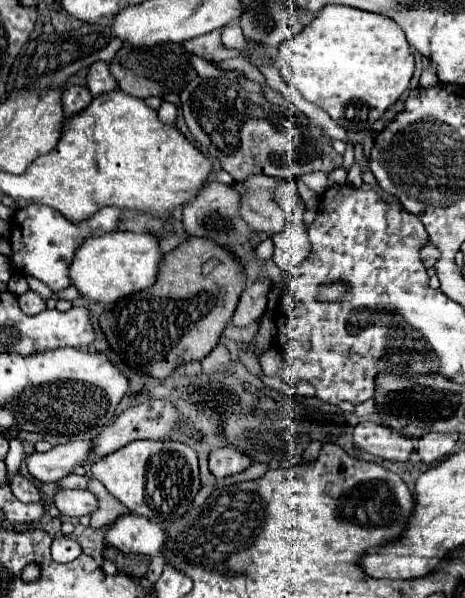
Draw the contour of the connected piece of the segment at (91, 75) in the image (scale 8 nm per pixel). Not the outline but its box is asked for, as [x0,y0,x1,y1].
[86,62,118,96]

